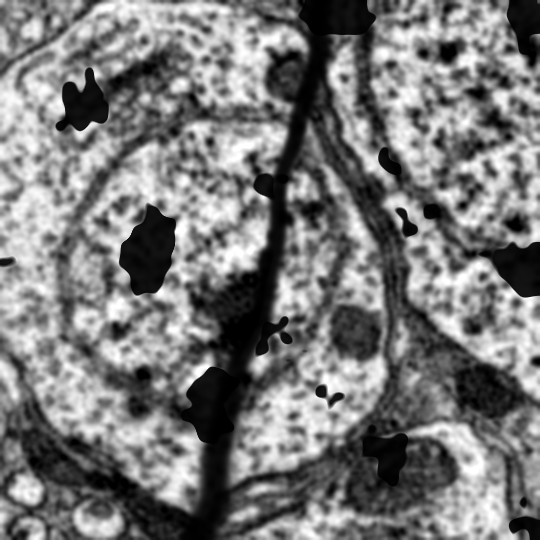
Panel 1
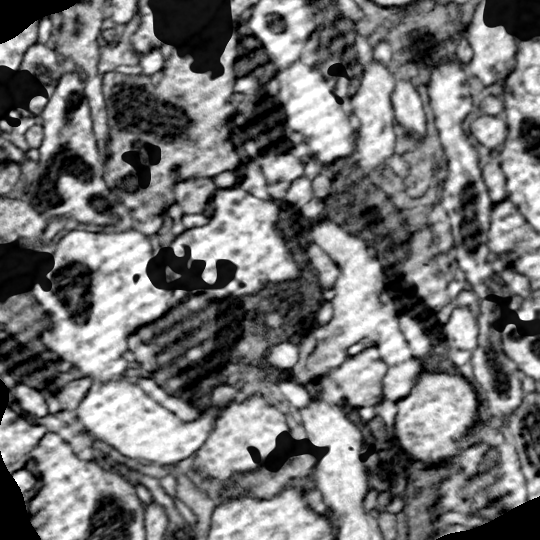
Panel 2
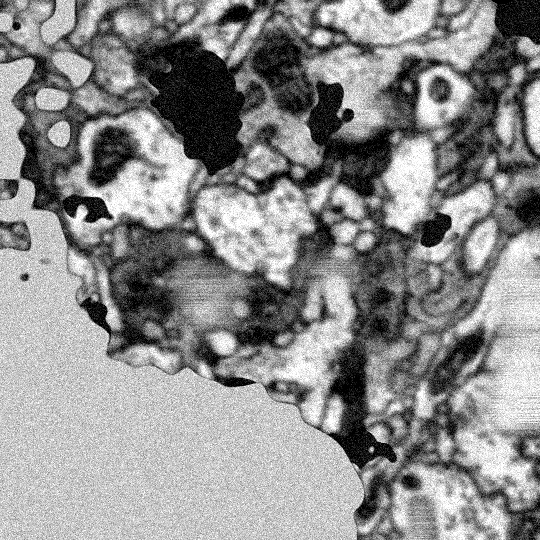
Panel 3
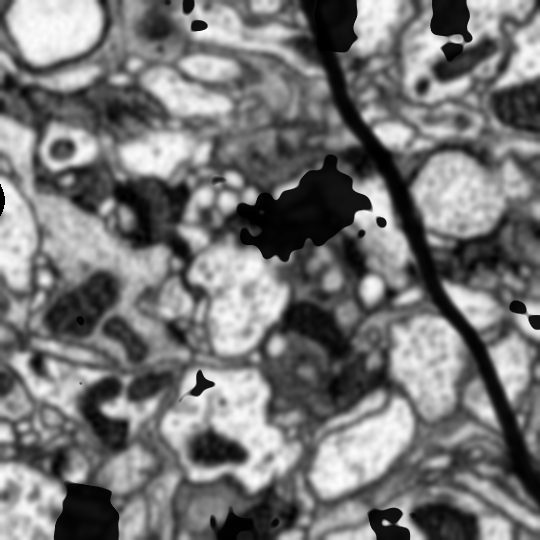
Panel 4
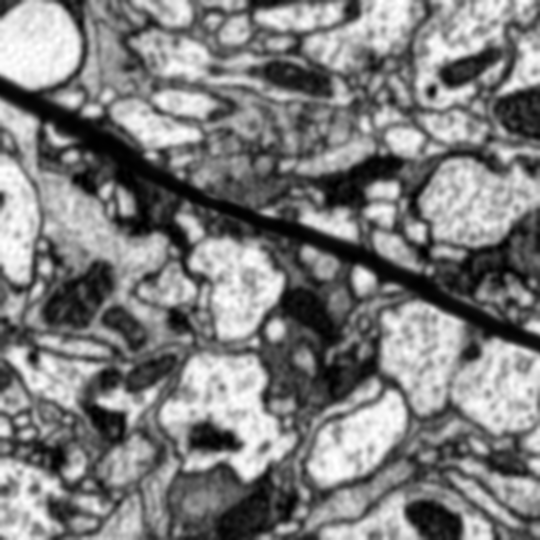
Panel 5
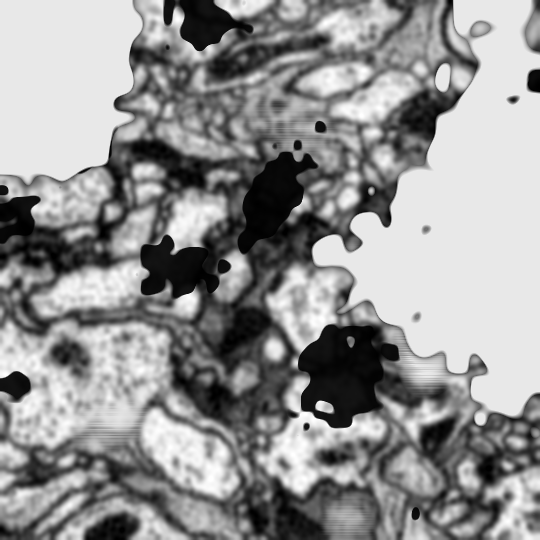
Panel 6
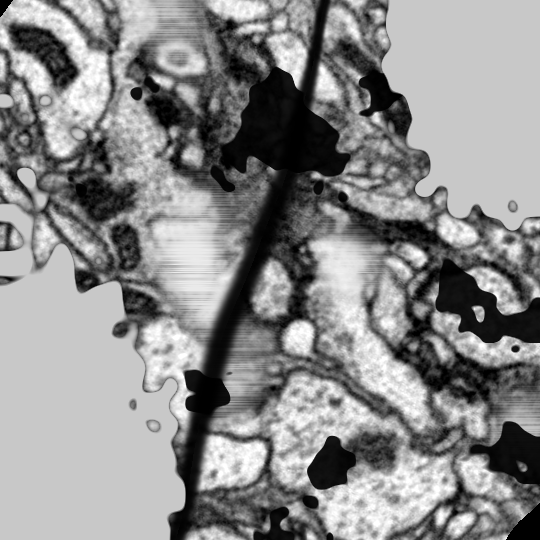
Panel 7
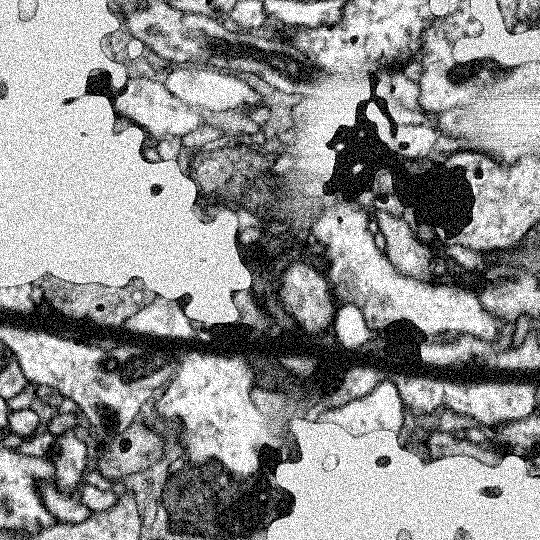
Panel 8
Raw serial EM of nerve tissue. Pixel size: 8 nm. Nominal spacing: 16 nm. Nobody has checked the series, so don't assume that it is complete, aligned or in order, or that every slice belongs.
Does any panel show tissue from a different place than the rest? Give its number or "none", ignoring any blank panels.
1

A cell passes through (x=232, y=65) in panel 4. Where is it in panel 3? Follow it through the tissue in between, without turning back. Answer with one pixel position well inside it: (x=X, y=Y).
(x=478, y=246)

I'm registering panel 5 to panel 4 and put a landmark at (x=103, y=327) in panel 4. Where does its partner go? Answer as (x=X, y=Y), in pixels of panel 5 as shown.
(x=101, y=318)

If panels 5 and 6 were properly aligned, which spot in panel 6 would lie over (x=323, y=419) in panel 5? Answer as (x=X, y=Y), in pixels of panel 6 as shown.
(x=224, y=435)

